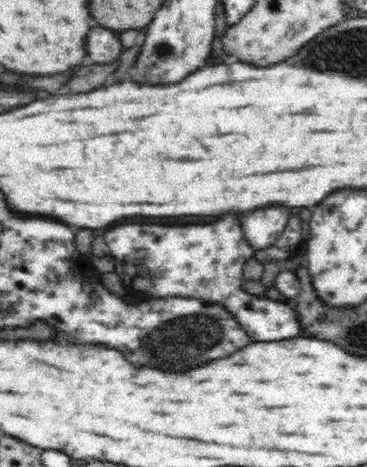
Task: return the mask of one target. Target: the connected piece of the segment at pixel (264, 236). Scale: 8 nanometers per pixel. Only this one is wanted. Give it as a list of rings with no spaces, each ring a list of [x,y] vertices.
[[[282,206],[254,210],[250,216],[242,218],[246,242],[256,251],[269,247],[284,232],[288,218],[290,210]]]

